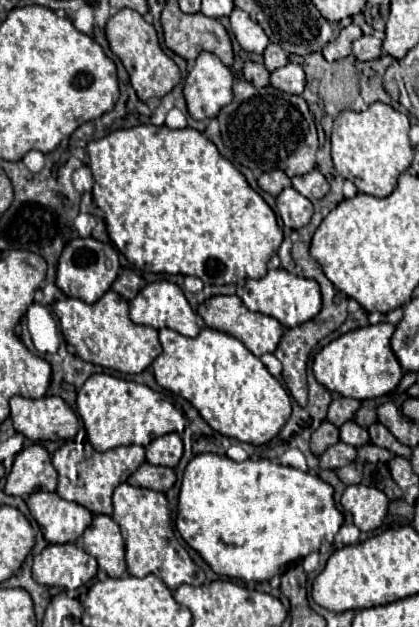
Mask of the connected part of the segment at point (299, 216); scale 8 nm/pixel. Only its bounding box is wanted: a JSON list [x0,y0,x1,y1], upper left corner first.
[276,188,312,230]

